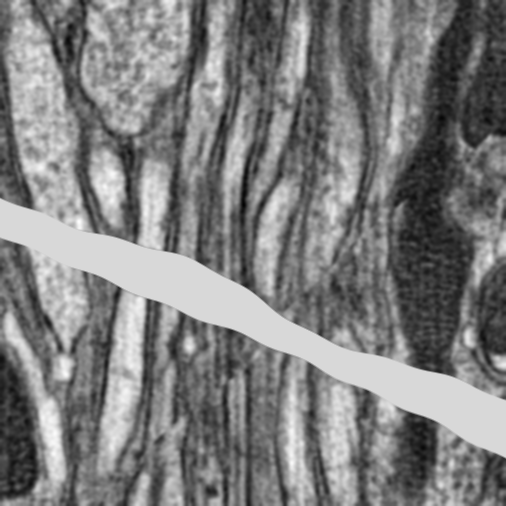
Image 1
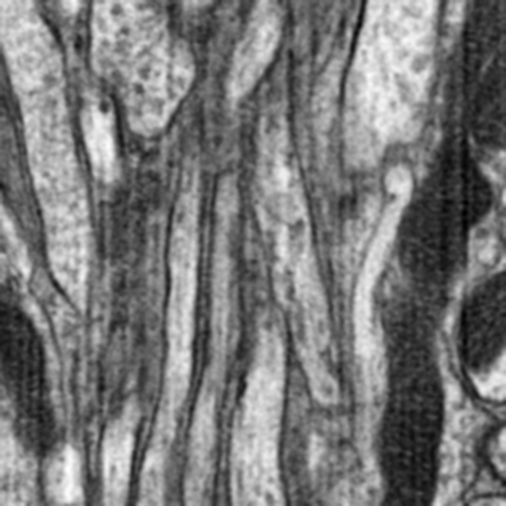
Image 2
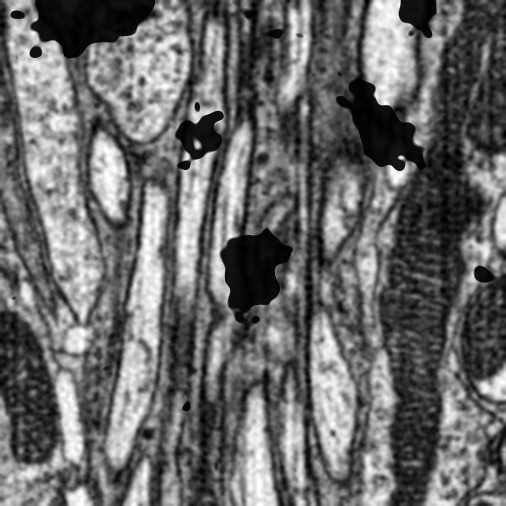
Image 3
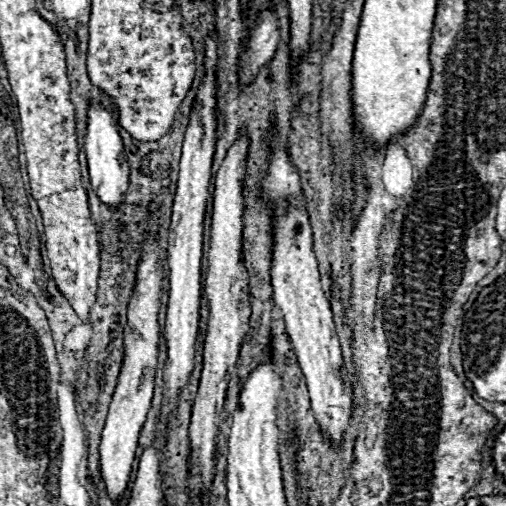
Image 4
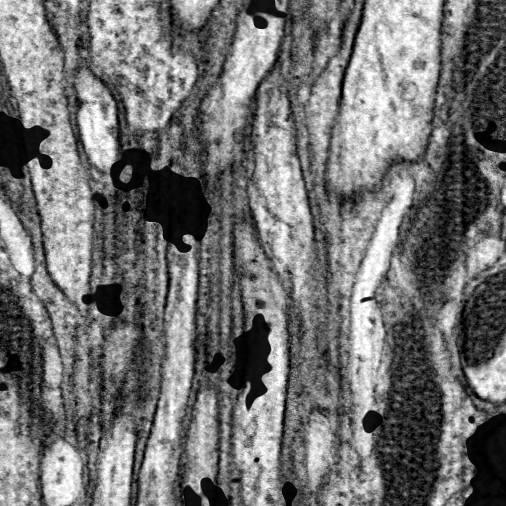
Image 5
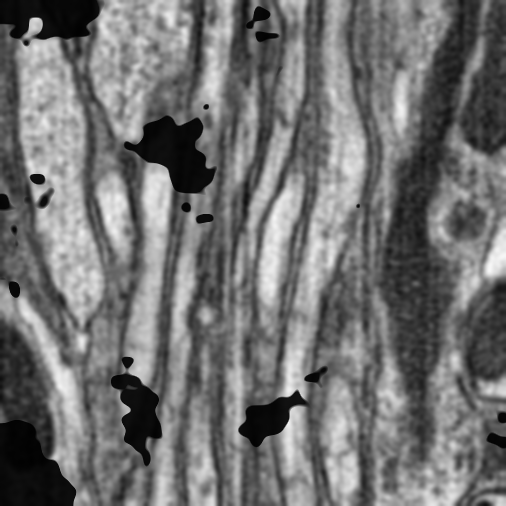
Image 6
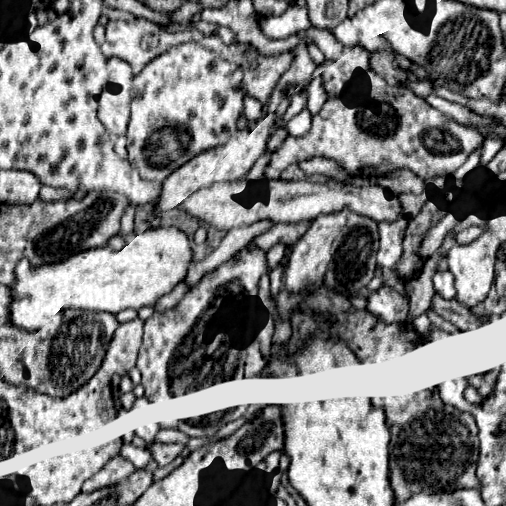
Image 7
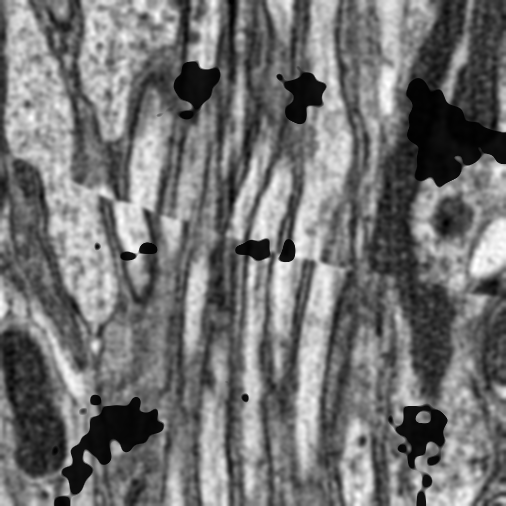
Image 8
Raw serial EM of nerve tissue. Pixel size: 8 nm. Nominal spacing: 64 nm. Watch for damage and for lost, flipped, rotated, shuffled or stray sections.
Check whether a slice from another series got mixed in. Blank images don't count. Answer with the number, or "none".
7

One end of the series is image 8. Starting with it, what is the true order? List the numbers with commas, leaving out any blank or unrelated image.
8, 6, 1, 3, 4, 2, 5

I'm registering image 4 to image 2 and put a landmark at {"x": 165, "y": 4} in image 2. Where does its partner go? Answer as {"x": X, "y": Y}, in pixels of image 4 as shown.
{"x": 165, "y": 4}

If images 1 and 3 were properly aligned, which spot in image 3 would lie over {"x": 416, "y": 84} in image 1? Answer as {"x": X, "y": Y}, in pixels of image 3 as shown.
{"x": 419, "y": 91}

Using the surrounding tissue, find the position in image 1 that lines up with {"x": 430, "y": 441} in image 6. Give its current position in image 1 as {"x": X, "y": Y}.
{"x": 429, "y": 459}

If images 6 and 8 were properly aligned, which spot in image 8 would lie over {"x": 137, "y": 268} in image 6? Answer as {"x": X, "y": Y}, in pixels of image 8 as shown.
{"x": 150, "y": 272}

